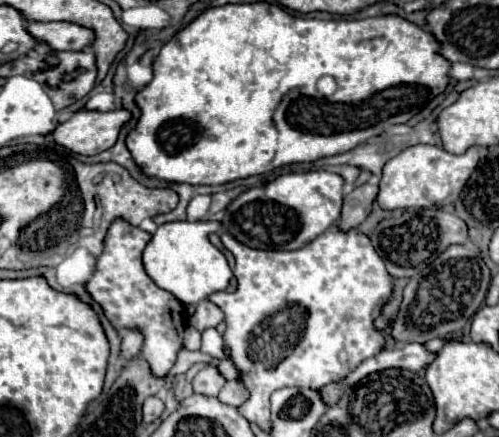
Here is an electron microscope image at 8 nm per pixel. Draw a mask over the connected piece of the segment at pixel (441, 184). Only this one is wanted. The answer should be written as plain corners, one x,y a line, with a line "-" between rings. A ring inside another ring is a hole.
418,144
410,146
392,160
386,162
382,180
380,180
380,192
378,192
378,204
384,210
396,210
396,208
432,208
442,206
442,202
450,202
460,194
464,184
468,182
468,176
474,172
478,164
478,148
472,146
464,154
456,156
440,146
428,146

